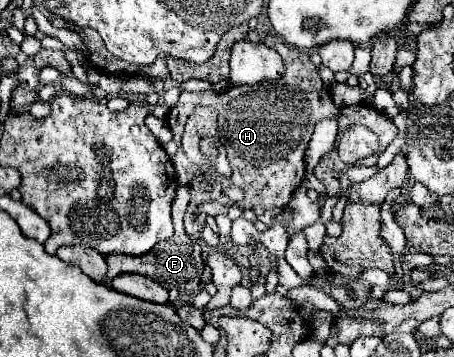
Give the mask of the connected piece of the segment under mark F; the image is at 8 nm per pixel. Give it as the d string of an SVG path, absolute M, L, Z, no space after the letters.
M178 185L176 196L172 203L172 222L174 222L174 236L172 238L158 242L150 252L146 252L142 256L108 254L106 256L106 262L108 262L108 280L116 278L118 274L134 272L134 274L142 274L142 276L148 276L148 278L156 280L166 290L176 288L180 292L196 294L200 290L200 278L202 278L202 272L204 272L204 260L202 260L202 244L200 244L200 240L190 238L186 234L186 230L184 230L183 218L190 199L191 196L187 187Z

